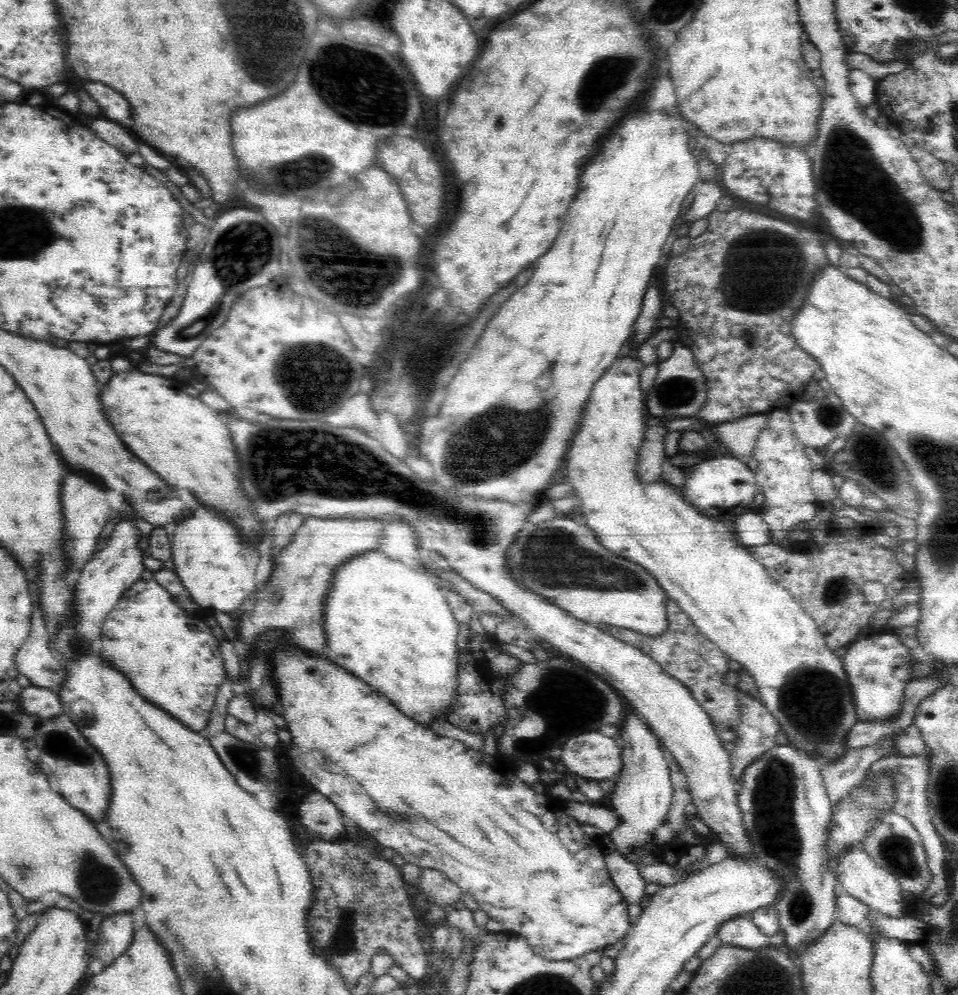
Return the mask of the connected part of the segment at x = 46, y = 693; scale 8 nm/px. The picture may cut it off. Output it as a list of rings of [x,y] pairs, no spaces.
[[[34,685],[21,690],[16,702],[28,715],[38,715],[42,720],[62,715],[62,701],[58,692]]]

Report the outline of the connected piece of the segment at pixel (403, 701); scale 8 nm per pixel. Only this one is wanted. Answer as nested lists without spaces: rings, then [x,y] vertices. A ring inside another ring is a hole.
[[[380,550],[364,552],[344,562],[332,578],[332,588],[324,602],[327,648],[323,658],[360,676],[417,723],[427,725],[438,720],[448,714],[458,700],[460,630],[448,599],[447,591],[438,586],[429,573],[421,573],[399,560],[392,560]]]

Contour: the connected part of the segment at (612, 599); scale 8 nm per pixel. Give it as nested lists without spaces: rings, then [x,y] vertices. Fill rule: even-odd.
[[[552,517],[541,523],[526,522],[516,542],[507,550],[505,566],[524,588],[535,592],[565,610],[570,616],[584,622],[608,622],[616,627],[628,628],[644,634],[661,635],[668,626],[666,592],[657,580],[643,567],[608,550],[600,544],[593,530],[586,525],[566,518]]]

